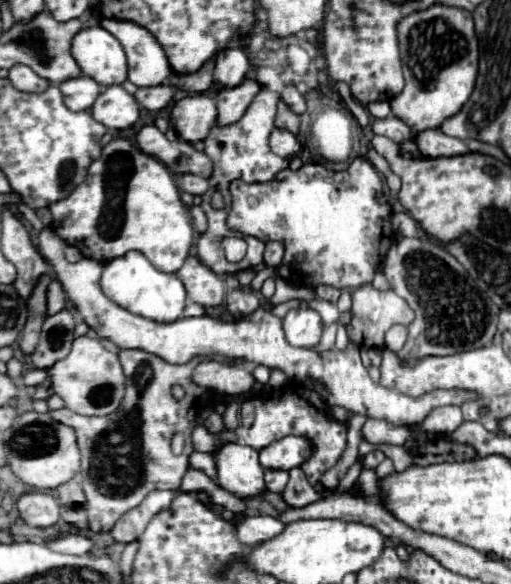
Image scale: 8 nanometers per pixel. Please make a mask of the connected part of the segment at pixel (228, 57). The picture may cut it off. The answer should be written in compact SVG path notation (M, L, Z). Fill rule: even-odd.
M242 48L222 50L216 58L213 72L214 81L222 86L234 88L234 86L242 84L248 68L250 68L250 62Z

